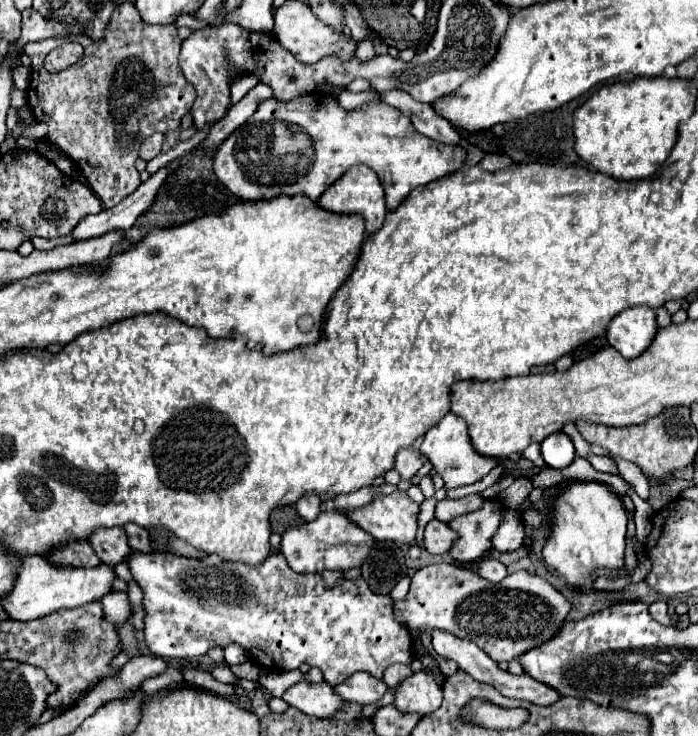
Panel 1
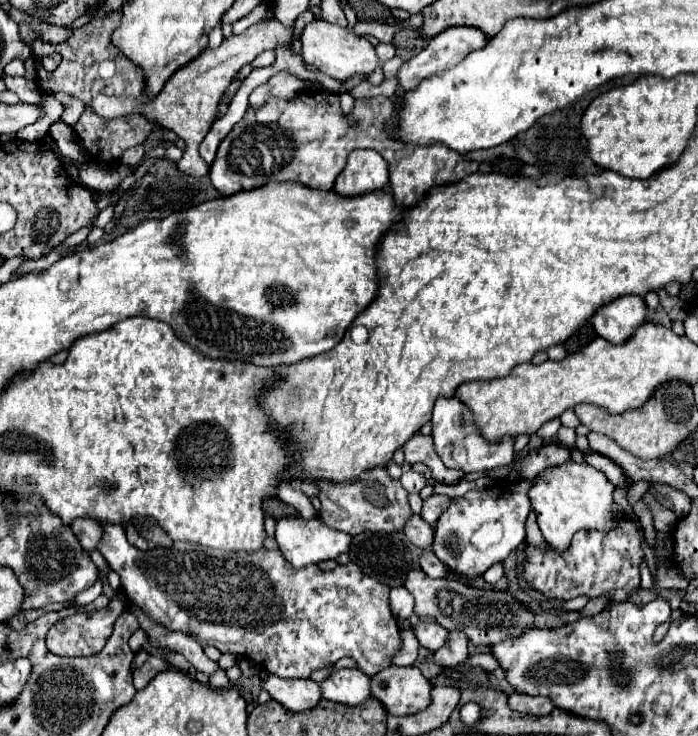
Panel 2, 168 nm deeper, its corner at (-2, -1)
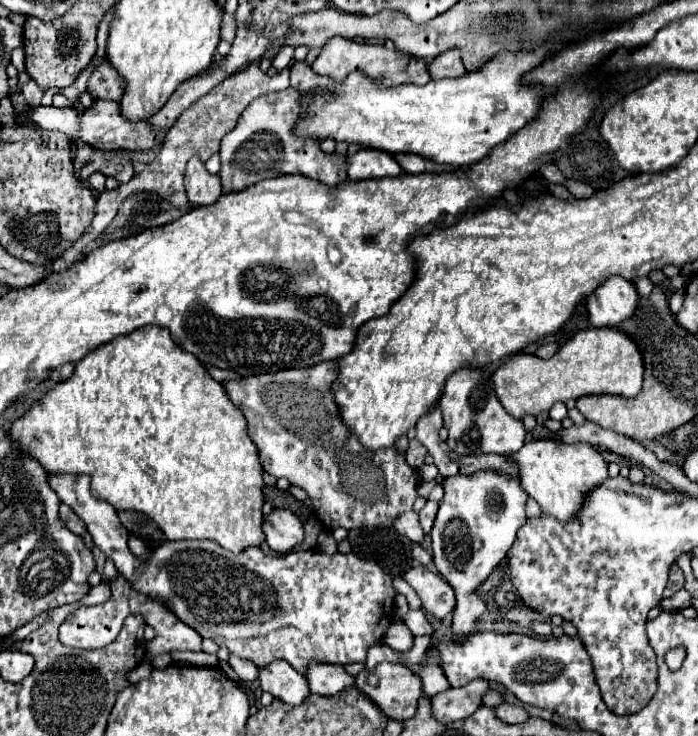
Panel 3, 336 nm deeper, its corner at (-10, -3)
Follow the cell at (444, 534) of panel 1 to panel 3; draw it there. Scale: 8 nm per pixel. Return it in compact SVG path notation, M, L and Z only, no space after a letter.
M406 511L406 513L398 515L398 519L394 519L394 527L400 535L408 537L410 541L422 543L422 539L424 539L422 527L418 523L418 513L414 513L414 511Z

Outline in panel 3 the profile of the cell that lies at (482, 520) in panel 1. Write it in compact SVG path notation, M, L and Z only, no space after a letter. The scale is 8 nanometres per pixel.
M482 471L482 475L452 475L442 481L442 487L444 497L440 499L432 527L432 557L438 573L456 591L452 631L456 637L466 637L476 631L476 621L486 611L484 601L476 597L476 589L514 545L518 529L526 523L524 505L528 495L518 479L494 475L494 471Z

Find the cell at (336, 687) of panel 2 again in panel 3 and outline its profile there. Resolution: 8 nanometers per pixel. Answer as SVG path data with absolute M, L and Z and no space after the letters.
M316 659L310 661L310 667L304 677L310 683L310 691L318 695L338 695L346 687L354 685L354 677L350 677L342 665L322 663Z

